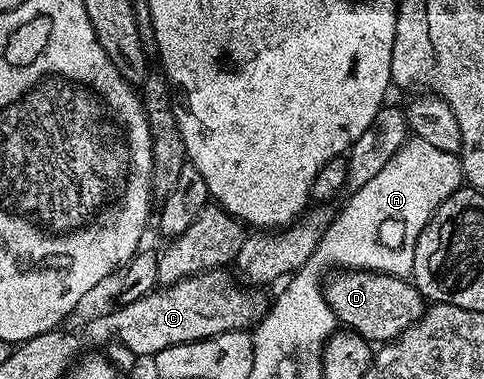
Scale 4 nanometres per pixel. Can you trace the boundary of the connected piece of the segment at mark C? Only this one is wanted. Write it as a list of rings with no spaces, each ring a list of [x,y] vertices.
[[[227,269],[203,271],[166,289],[155,289],[131,304],[116,306],[116,311],[89,320],[79,339],[87,349],[103,349],[111,340],[119,339],[133,349],[136,357],[153,357],[161,349],[179,349],[199,339],[254,328],[266,315],[269,299],[254,286],[239,287],[240,280],[235,280],[229,272]]]

